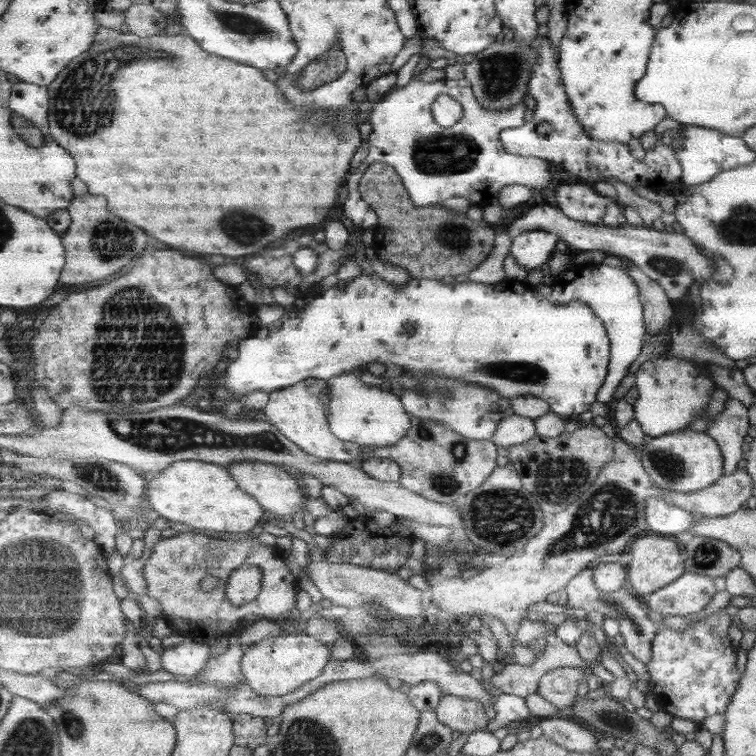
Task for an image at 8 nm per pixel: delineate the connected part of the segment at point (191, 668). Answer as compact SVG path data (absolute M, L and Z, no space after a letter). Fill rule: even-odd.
M187 636L187 639L176 648L164 651L164 669L174 675L198 675L212 658L212 646L208 642L196 642Z

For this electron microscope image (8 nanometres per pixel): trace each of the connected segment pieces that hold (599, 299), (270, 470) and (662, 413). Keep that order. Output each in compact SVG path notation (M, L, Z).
M604 263L596 266L577 268L574 280L566 282L562 294L557 292L548 295L553 303L568 304L572 300L586 302L592 312L602 320L606 332L611 337L611 366L604 384L600 386L596 400L606 404L613 403L616 398L614 392L620 386L622 379L629 374L630 364L636 360L643 346L646 327L643 321L643 308L640 302L638 285L634 282L626 269L611 267Z
M244 460L242 463L235 463L228 467L234 479L240 487L259 500L262 507L280 516L294 516L310 512L316 519L324 518L332 514L332 507L322 498L314 500L308 492L304 492L302 484L298 482L296 476L282 467L271 463L262 463L260 460Z
M670 342L660 354L641 364L635 374L638 398L633 404L634 419L650 437L688 428L692 417L696 417L711 402L712 389L716 387L715 382L704 376L688 359L668 356L668 349Z

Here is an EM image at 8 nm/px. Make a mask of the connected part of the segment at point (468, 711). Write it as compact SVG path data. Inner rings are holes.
M444 695L437 708L440 720L460 732L473 733L488 730L490 719L484 704L472 698Z

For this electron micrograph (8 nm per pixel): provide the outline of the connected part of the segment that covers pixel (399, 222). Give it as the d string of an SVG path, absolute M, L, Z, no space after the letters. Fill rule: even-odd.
M378 162L376 165L370 166L368 172L362 177L360 188L364 198L368 199L368 202L371 202L380 213L381 223L375 229L374 247L386 261L408 268L414 278L442 280L444 276L456 277L460 274L468 274L490 258L490 255L496 250L500 232L498 226L483 220L474 221L466 213L458 213L456 210L444 208L444 204L441 203L432 203L428 206L416 205L403 177L391 164Z

